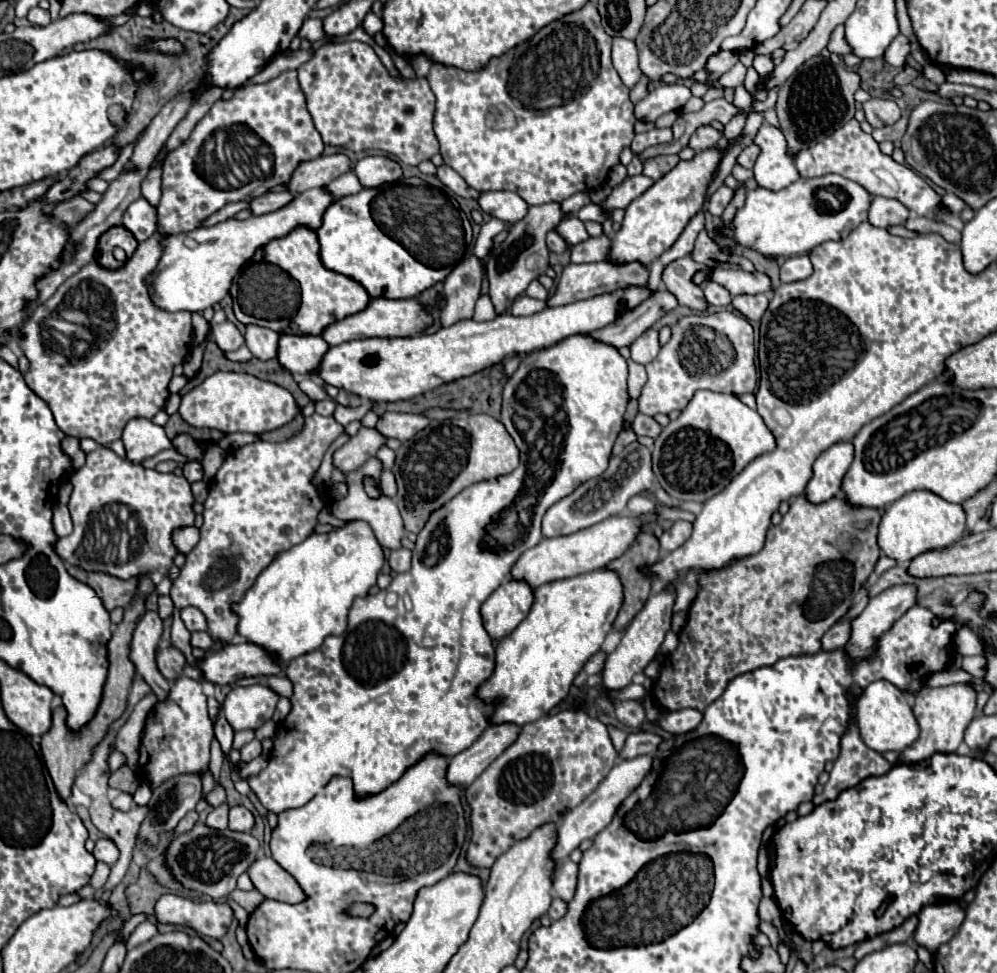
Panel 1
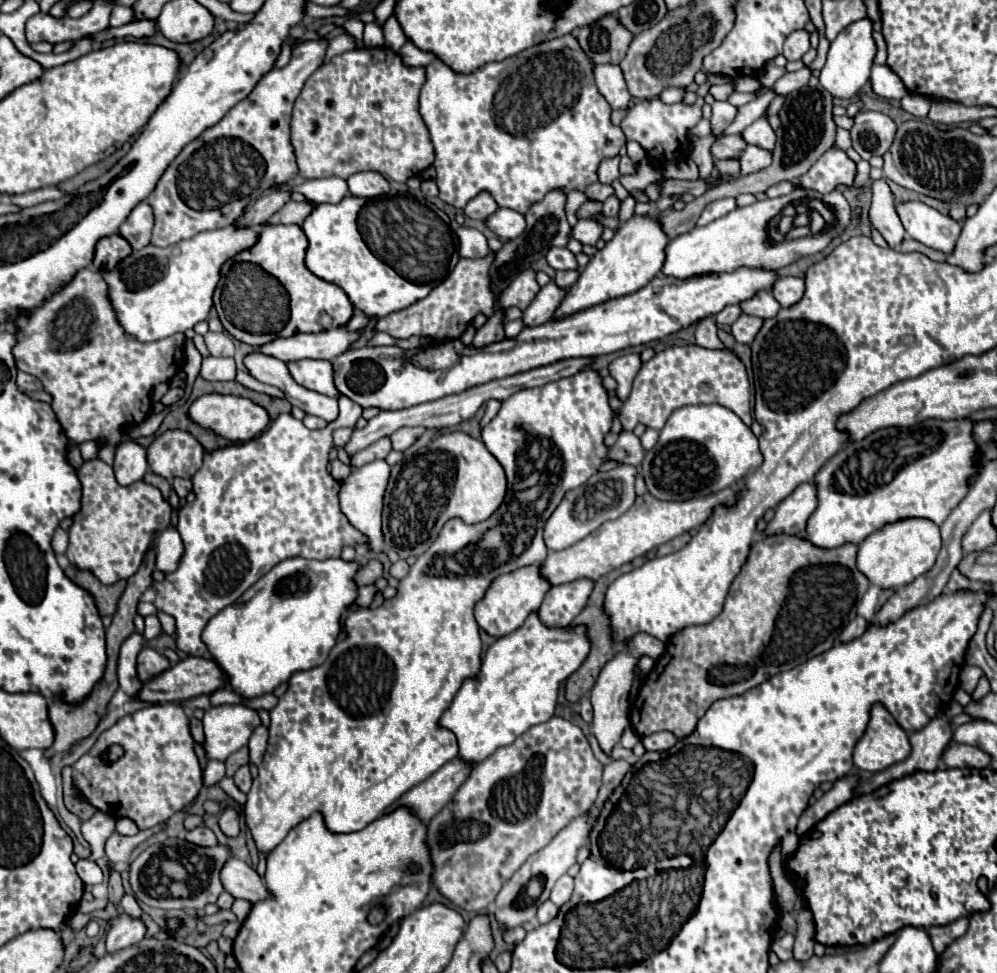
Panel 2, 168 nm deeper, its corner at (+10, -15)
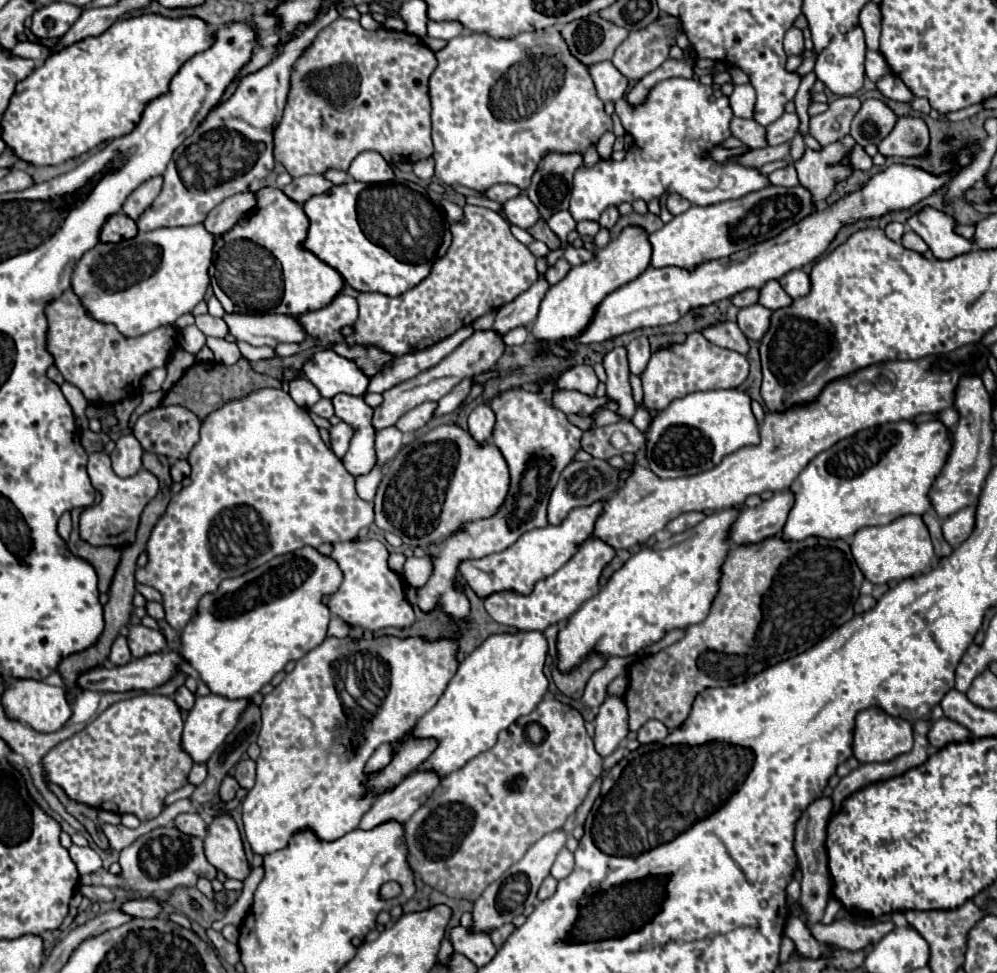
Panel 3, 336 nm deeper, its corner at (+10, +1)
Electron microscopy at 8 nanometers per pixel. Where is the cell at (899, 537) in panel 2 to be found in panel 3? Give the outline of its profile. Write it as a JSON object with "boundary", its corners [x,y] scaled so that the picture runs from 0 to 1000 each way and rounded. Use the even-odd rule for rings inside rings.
{"boundary":[[[911,528],[899,532],[889,541],[863,543],[855,551],[855,571],[875,600],[891,600],[897,596],[913,594],[915,590],[929,588],[935,580],[937,563],[925,530]]]}

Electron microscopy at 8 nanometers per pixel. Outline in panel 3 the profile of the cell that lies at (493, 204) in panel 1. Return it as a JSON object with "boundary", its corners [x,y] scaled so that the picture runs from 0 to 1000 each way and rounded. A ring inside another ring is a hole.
{"boundary":[[[520,199],[518,203],[512,203],[504,210],[506,214],[506,222],[512,230],[518,230],[522,234],[532,234],[534,230],[538,230],[542,226],[542,220],[538,218],[538,212],[530,206],[530,201]]]}

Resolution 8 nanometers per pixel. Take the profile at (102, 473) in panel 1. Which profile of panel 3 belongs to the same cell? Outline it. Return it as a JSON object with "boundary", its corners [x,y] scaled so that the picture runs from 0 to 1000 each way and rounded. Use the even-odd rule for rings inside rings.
{"boundary":[[[94,465],[88,469],[88,489],[92,493],[92,499],[100,506],[100,516],[88,520],[80,528],[80,553],[92,561],[130,561],[136,555],[136,545],[144,520],[158,506],[158,491],[144,481],[130,491],[120,491],[114,487],[110,469],[106,465]]]}

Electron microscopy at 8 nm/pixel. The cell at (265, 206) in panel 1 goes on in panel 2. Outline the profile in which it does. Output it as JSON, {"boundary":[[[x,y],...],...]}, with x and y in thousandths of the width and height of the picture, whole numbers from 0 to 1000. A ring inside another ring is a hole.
{"boundary":[[[289,208],[285,210],[285,214],[281,214],[281,218],[277,218],[269,230],[303,230],[307,226],[307,222],[315,216],[313,208]]]}

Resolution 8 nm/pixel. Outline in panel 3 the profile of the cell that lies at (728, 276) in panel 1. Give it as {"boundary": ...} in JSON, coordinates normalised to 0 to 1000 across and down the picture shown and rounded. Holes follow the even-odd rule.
{"boundary":[[[772,288],[770,292],[766,292],[766,296],[762,296],[762,306],[760,310],[772,319],[790,314],[794,310],[794,306],[784,298],[784,294],[778,288]]]}

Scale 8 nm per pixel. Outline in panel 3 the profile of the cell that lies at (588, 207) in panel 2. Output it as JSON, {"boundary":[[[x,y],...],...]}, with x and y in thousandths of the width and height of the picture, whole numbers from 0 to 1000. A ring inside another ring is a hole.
{"boundary":[[[672,80],[658,86],[650,101],[640,109],[634,109],[628,101],[620,103],[618,117],[622,119],[626,134],[636,142],[636,148],[624,166],[602,164],[594,173],[578,175],[572,203],[572,220],[576,226],[600,226],[608,212],[620,212],[622,208],[634,208],[636,203],[652,208],[652,203],[662,203],[668,193],[696,212],[712,212],[744,203],[770,191],[770,183],[756,173],[706,164],[708,156],[732,142],[730,127],[734,123],[730,99],[718,103],[712,103],[712,99],[714,90],[696,80]]]}

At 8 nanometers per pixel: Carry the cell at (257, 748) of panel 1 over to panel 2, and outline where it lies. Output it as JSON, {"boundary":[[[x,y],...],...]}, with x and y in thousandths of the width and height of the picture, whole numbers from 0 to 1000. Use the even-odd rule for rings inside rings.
{"boundary":[[[249,787],[241,789],[241,791],[235,795],[235,806],[237,806],[245,816],[251,812],[251,808],[253,808],[253,798],[251,798]]]}

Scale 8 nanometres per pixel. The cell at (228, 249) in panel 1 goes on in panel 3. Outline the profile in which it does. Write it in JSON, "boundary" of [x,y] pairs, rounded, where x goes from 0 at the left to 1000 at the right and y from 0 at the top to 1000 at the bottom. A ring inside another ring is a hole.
{"boundary":[[[205,230],[138,238],[132,247],[118,251],[100,249],[76,271],[72,296],[92,327],[114,333],[124,345],[140,345],[164,333],[175,333],[205,308],[215,249],[217,243]]]}

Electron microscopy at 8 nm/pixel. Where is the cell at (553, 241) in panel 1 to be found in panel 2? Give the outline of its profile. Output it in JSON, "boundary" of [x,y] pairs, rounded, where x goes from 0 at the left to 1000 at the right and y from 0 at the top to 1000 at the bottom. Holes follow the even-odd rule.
{"boundary":[[[552,255],[548,267],[556,277],[582,277],[578,263],[570,255]]]}

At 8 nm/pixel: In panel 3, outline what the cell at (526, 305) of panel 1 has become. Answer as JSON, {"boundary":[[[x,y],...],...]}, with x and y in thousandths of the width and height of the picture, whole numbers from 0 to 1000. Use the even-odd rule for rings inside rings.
{"boundary":[[[520,335],[520,337],[514,337],[508,345],[506,345],[506,351],[508,356],[516,356],[516,354],[524,354],[530,345],[530,339],[526,335]]]}

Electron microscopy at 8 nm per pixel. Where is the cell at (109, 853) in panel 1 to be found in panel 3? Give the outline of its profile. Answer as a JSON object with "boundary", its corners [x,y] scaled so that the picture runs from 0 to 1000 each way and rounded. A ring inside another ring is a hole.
{"boundary":[[[70,869],[70,882],[74,884],[74,888],[78,890],[80,898],[88,898],[88,896],[96,896],[102,890],[100,880],[92,874],[92,872],[80,872],[80,869]]]}

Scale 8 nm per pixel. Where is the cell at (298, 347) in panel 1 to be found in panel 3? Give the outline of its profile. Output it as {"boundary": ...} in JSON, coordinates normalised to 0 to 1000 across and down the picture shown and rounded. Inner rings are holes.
{"boundary":[[[333,358],[319,360],[303,376],[307,388],[321,401],[325,409],[347,403],[353,407],[363,407],[369,397],[369,388],[351,370],[339,366]]]}

